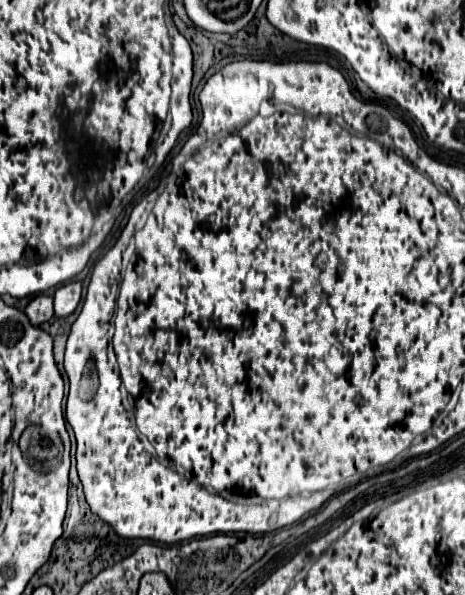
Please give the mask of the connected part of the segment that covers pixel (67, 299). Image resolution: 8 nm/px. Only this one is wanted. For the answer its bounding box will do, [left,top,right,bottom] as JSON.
[55,282,81,318]

